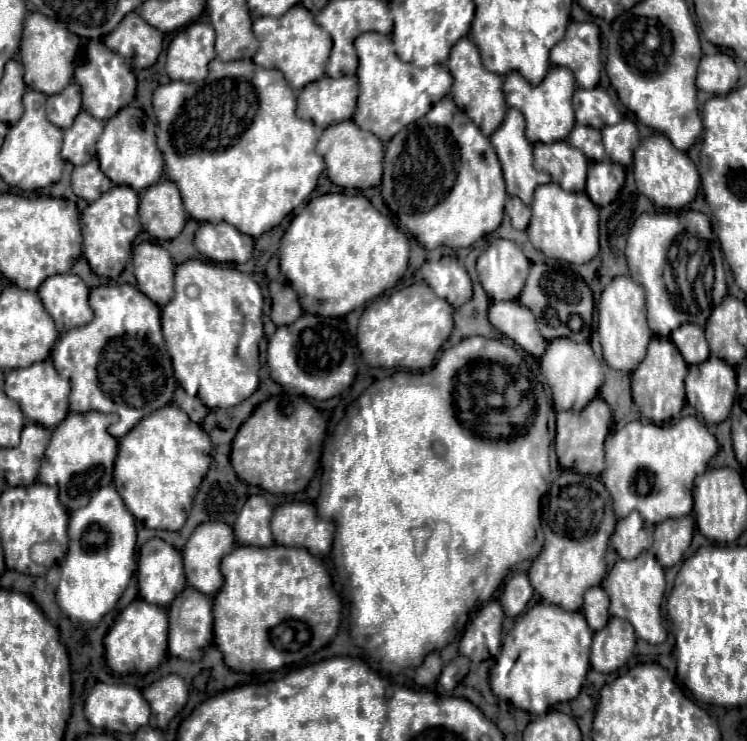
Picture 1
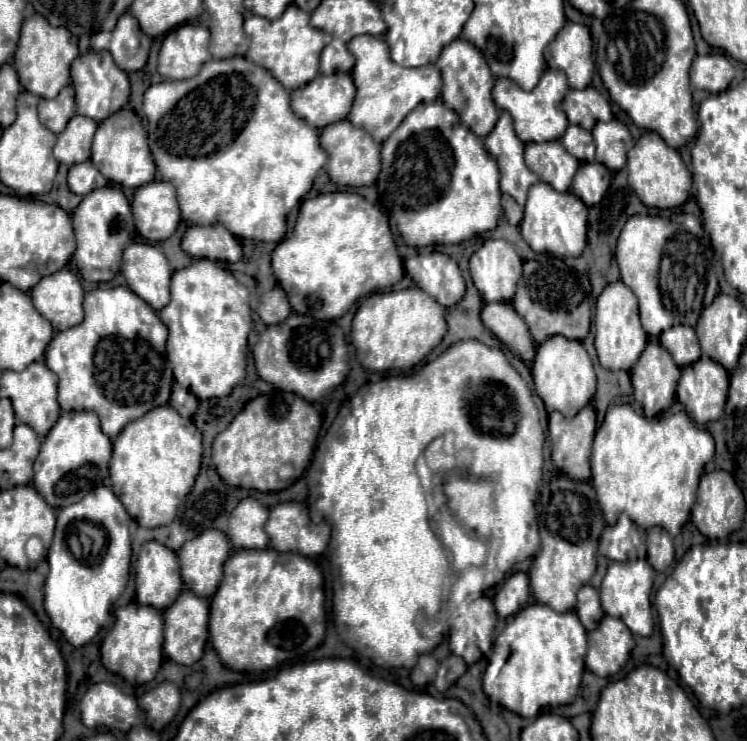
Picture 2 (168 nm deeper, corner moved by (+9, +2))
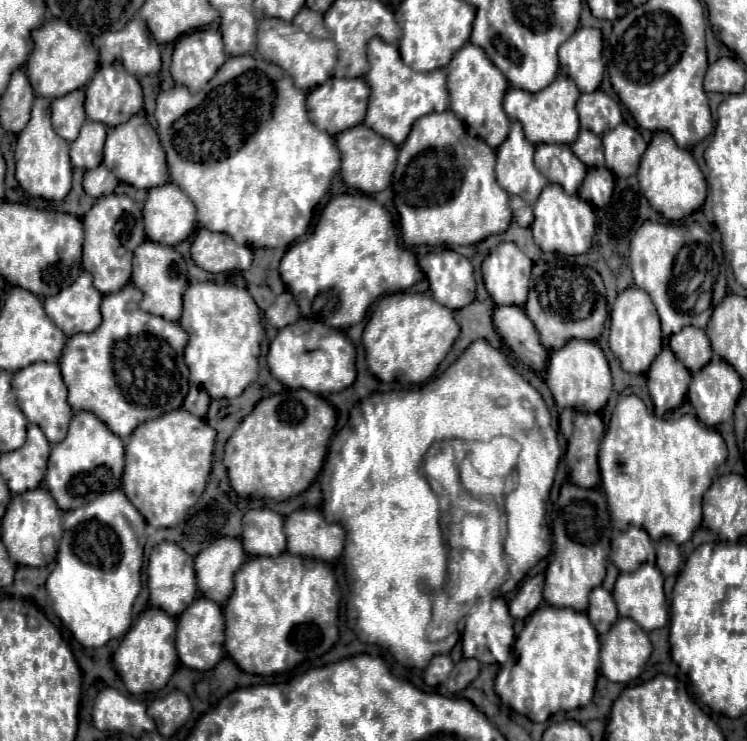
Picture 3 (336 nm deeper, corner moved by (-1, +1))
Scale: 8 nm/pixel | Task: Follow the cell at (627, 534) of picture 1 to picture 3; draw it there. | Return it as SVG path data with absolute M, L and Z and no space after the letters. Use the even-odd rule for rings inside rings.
M628 528L612 540L610 560L618 566L620 572L634 572L642 562L646 562L652 550L652 540L642 528Z

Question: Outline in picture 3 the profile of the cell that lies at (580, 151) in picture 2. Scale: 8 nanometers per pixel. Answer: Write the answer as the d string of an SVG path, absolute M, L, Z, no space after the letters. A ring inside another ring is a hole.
M580 130L576 142L570 148L580 160L584 160L586 166L604 166L604 150L598 134L590 130Z

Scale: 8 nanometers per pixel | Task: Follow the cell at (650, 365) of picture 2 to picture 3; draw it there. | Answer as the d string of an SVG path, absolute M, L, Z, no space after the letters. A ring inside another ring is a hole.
M664 348L660 356L656 356L646 376L650 398L654 402L654 412L658 418L682 404L692 378L688 368L684 368L684 364L676 360L670 348Z

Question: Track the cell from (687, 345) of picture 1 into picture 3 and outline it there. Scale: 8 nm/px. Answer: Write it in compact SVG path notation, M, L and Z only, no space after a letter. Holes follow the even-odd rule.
M682 328L670 338L670 348L690 372L698 372L712 358L710 340L702 328Z

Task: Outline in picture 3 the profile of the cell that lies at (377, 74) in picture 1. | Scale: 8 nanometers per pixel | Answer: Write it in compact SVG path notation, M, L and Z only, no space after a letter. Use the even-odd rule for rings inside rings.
M372 38L366 46L368 64L370 70L364 76L372 94L368 102L368 112L364 118L364 124L372 128L374 132L380 132L380 136L392 140L396 146L400 146L414 120L418 120L424 114L430 112L444 112L448 108L448 88L446 88L446 70L436 72L412 72L408 68L398 52L396 44L388 44L380 38Z

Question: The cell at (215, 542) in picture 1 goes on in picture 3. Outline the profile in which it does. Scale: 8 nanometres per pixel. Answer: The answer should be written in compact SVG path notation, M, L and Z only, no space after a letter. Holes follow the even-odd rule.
M230 536L214 540L194 558L200 594L208 600L224 604L232 594L234 572L244 564L244 560L246 552L240 540Z

